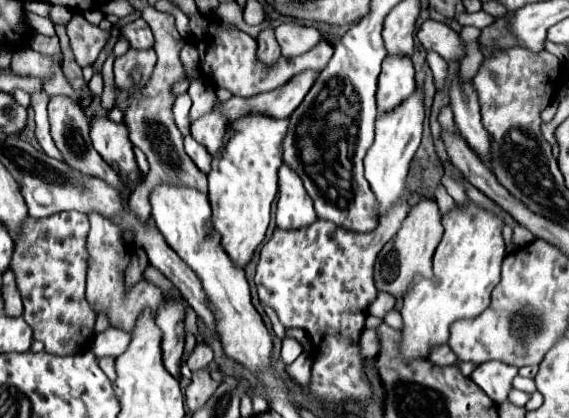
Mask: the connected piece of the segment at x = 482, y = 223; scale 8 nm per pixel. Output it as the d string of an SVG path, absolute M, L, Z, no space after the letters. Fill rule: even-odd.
M473 201L455 205L441 217L443 237L433 255L433 277L421 279L405 295L403 317L403 359L413 361L429 355L429 349L447 343L449 325L457 319L477 317L489 307L491 291L501 279L501 261L505 257L505 241L501 235L503 219Z

